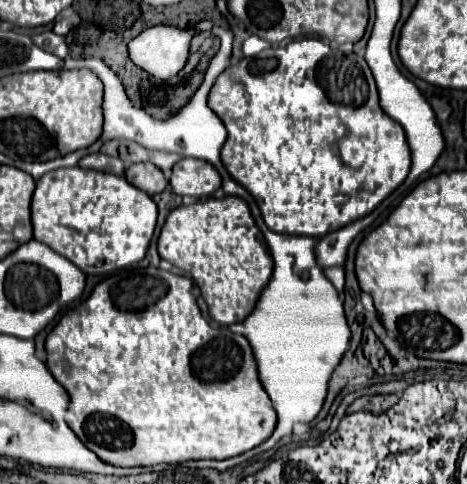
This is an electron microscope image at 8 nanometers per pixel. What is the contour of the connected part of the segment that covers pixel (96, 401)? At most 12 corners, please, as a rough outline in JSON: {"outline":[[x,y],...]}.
{"outline":[[129,268],[47,334],[113,466],[239,456],[277,414],[193,282]]}

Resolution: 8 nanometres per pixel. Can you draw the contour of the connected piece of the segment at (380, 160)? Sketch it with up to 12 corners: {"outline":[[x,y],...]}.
{"outline":[[315,38],[229,66],[221,160],[321,238],[409,174],[367,64]]}

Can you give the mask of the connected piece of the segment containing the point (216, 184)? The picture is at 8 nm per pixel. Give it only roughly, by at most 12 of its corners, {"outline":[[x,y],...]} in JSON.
{"outline":[[181,158],[169,184],[179,196],[211,196],[221,188],[213,164]]}

